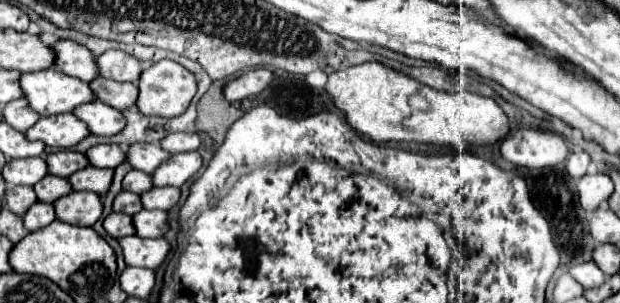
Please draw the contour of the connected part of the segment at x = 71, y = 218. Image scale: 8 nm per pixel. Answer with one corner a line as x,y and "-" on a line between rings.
71,191
69,195
55,201
53,205
59,221
71,225
83,225
83,227
93,227
103,213
103,203
97,193

